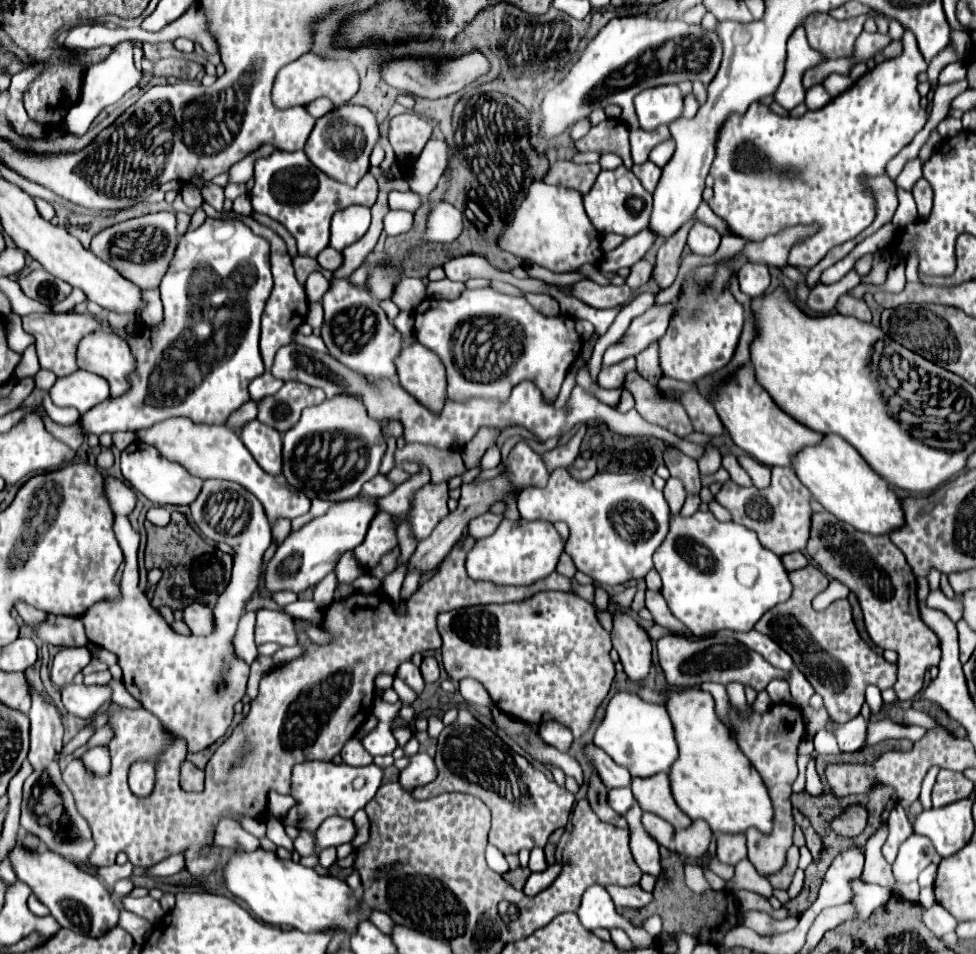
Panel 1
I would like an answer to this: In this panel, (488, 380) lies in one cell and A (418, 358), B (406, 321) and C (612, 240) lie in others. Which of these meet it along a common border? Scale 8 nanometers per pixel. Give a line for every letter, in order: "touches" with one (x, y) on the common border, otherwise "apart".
A: touches (439, 360)
B: touches (414, 323)
C: apart

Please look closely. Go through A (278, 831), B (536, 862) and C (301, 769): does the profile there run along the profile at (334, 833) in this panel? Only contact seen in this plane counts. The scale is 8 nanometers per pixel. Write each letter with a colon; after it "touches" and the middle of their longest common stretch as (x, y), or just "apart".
A: apart
B: apart
C: touches (332, 816)

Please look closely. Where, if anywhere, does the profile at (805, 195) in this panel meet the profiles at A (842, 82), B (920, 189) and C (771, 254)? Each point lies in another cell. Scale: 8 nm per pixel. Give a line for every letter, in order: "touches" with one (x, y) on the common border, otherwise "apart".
A: touches (843, 91)
B: apart
C: touches (791, 226)

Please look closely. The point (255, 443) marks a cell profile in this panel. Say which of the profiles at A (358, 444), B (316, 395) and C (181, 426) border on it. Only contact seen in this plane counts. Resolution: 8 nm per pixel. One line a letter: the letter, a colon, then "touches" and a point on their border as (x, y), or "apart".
A: touches (282, 453)
B: touches (269, 425)
C: touches (255, 459)

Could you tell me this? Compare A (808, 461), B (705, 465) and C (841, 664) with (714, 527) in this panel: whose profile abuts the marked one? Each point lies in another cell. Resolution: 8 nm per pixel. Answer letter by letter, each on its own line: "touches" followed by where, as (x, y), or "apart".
A: apart
B: apart
C: touches (779, 603)

